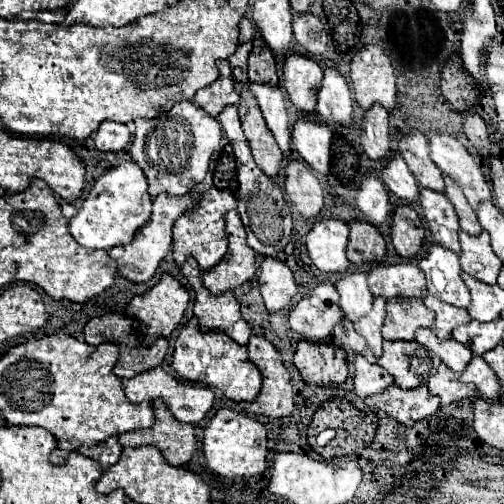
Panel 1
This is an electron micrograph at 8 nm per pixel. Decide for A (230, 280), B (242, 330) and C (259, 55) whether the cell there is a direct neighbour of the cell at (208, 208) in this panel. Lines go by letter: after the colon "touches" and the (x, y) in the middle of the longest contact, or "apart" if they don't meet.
A: touches (227, 241)
B: touches (196, 262)
C: apart

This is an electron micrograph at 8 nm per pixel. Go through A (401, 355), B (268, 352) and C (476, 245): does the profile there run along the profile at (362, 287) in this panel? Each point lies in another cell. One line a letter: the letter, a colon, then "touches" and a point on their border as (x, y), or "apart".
A: apart
B: apart
C: apart

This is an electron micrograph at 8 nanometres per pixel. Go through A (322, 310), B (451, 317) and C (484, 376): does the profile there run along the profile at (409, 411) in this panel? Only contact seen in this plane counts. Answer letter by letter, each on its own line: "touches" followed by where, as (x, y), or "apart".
A: apart
B: apart
C: apart

